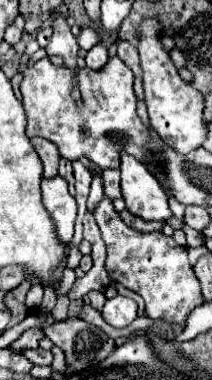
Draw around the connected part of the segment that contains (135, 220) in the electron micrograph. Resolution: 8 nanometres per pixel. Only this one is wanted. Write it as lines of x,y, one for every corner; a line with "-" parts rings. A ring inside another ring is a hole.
123,210
121,212
121,218
125,220
127,226
135,228
135,230
141,230
141,232
151,232
151,230
161,230
165,226
165,222
147,222
147,220
141,220
139,216
131,214
129,210

